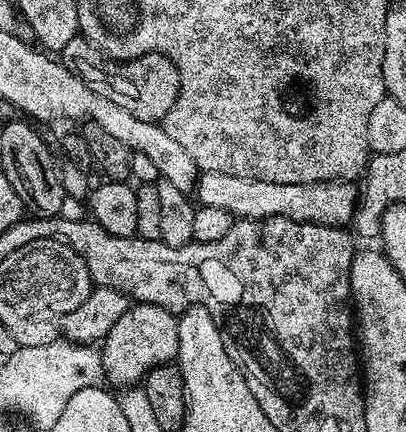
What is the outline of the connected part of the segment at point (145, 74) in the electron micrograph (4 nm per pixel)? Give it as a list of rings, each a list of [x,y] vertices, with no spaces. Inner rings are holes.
[[[101,52],[85,62],[83,70],[89,74],[89,85],[94,90],[100,90],[106,96],[111,97],[123,110],[131,110],[135,118],[143,118],[143,122],[152,124],[164,121],[165,115],[175,106],[175,98],[179,98],[181,83],[179,82],[179,70],[167,58],[158,52],[152,52],[140,57],[139,62],[121,63],[111,60]]]

